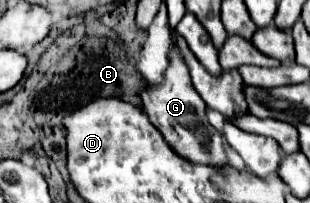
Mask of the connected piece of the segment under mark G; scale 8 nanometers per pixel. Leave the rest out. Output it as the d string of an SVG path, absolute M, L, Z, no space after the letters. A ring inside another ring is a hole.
M172 48L172 60L164 76L164 84L158 88L146 88L142 92L142 102L144 102L144 112L148 114L150 122L160 130L168 146L182 158L196 162L196 164L206 164L214 168L228 166L228 158L222 146L222 134L208 122L206 118L206 104L200 100L198 92L190 84L188 68L182 60L182 56Z

